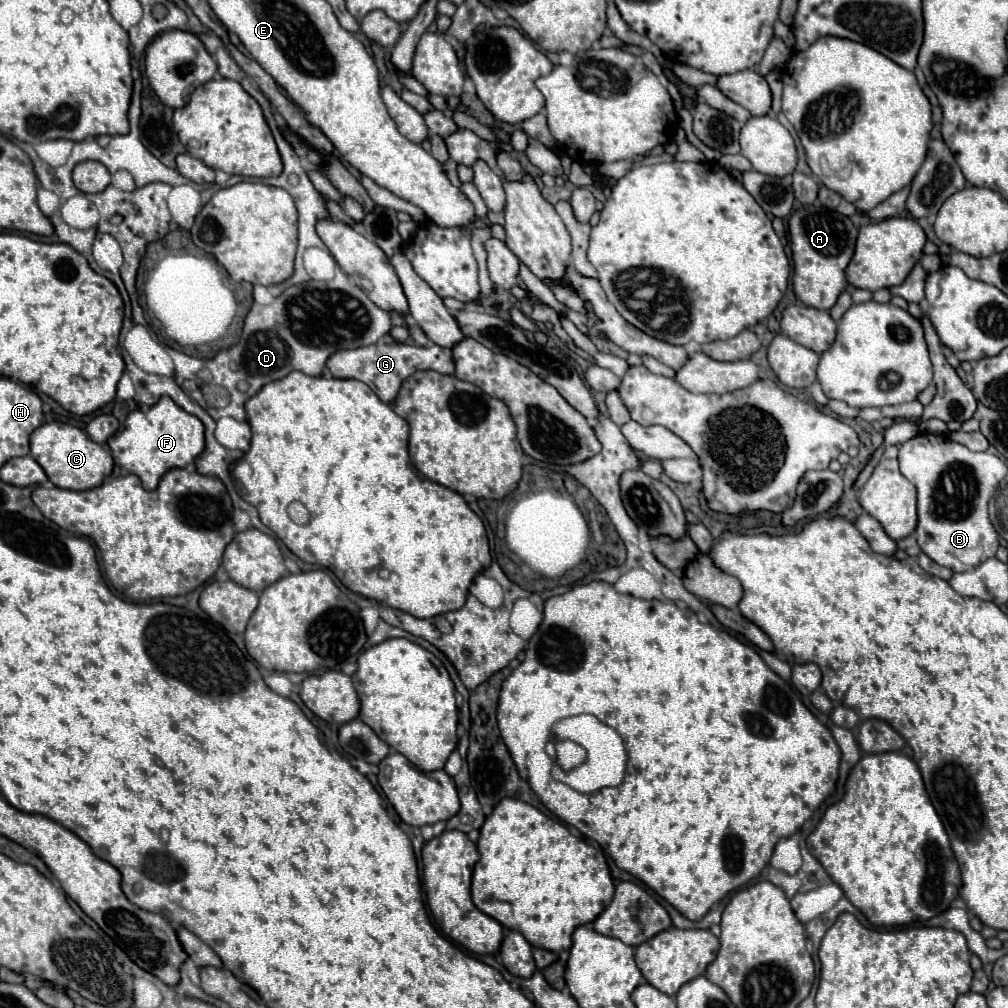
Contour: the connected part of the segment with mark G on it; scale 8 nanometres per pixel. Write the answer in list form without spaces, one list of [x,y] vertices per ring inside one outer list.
[[[370,344],[370,346],[360,346],[354,350],[336,350],[328,362],[326,362],[328,370],[332,372],[332,376],[336,378],[354,378],[360,380],[364,384],[368,384],[378,396],[380,400],[384,400],[386,404],[392,404],[398,388],[402,384],[402,380],[406,380],[412,372],[416,370],[436,370],[440,374],[454,374],[454,360],[452,360],[452,352],[448,348],[442,346],[412,346],[412,344]]]

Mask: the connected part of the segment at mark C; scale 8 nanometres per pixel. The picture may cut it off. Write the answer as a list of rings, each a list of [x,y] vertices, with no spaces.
[[[58,422],[42,424],[30,434],[30,454],[42,466],[54,486],[68,490],[96,488],[96,484],[102,484],[110,476],[114,466],[112,454],[102,448],[102,444],[92,442],[84,430]]]

